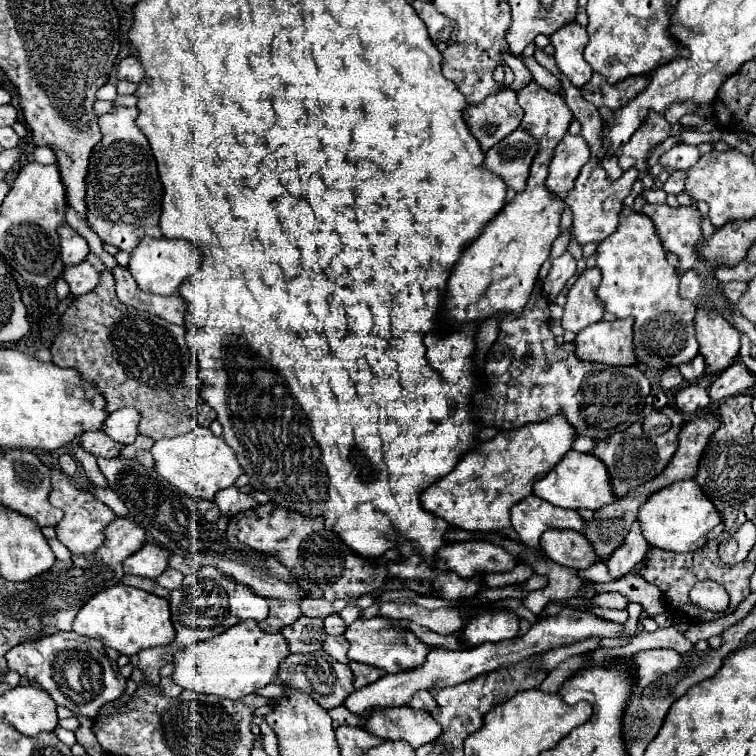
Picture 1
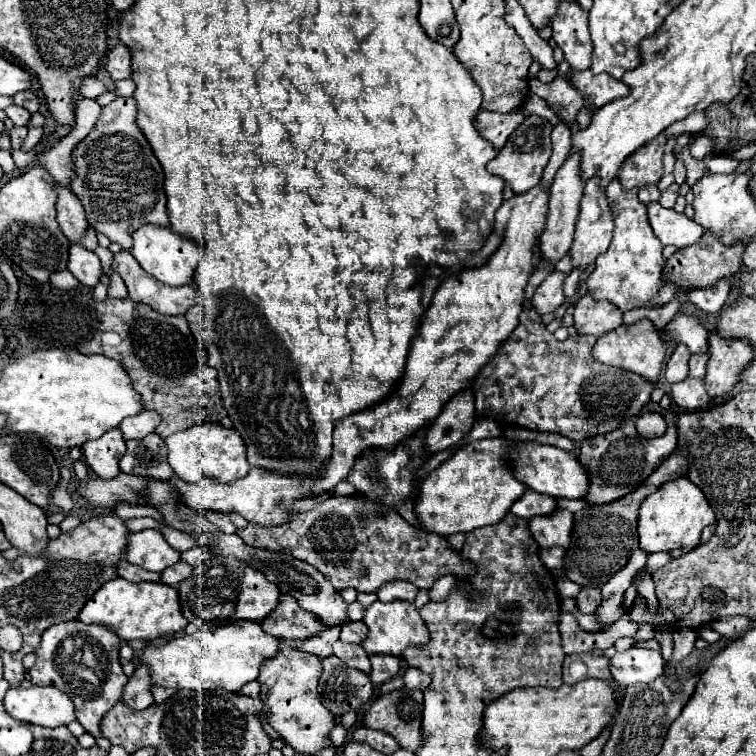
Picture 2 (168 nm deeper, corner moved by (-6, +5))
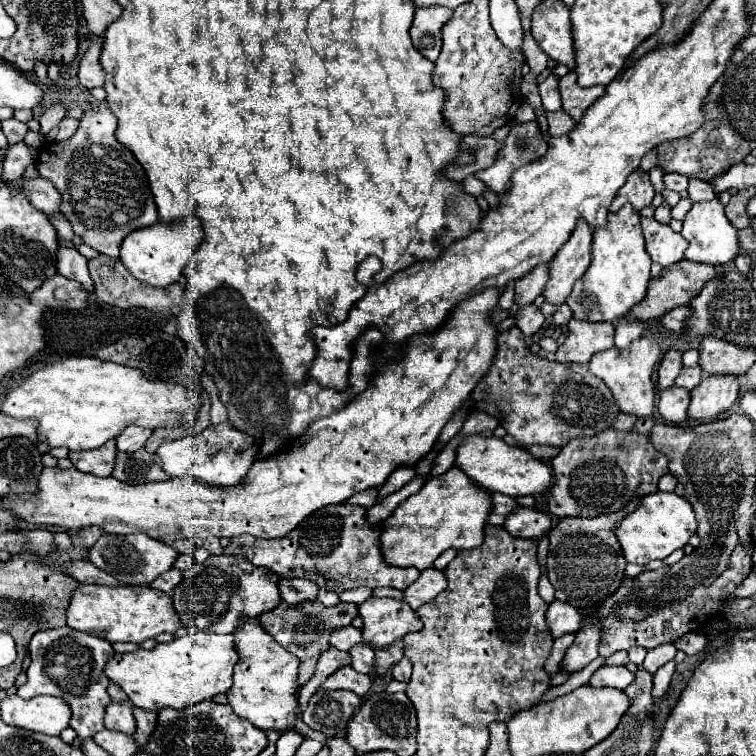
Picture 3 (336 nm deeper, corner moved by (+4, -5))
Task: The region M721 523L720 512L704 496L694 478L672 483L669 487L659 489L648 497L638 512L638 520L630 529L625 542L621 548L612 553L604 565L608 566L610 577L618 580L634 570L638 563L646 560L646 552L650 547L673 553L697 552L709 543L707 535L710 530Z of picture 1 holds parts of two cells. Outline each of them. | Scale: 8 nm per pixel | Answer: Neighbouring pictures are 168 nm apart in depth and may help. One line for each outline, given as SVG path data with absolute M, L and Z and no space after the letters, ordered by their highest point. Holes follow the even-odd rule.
M692 478L672 483L669 487L652 493L638 512L638 521L644 540L651 548L673 553L689 553L697 552L709 543L708 533L722 523L722 518Z
M636 520L621 548L612 553L612 556L604 563L608 566L610 577L618 580L630 573L638 563L646 560L645 556L649 548L648 542L644 540L644 535L640 531L639 521Z

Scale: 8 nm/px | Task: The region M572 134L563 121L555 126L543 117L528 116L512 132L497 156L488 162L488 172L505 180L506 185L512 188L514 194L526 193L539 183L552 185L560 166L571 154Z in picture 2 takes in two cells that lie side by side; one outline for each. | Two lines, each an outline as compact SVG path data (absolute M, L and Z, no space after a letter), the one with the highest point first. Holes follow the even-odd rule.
M531 115L512 132L506 145L498 151L497 156L488 162L487 169L490 174L500 176L506 185L512 188L514 194L528 192L541 183L543 170L552 155L551 132L554 128L548 120L537 115Z
M563 121L557 126L554 125L551 132L552 155L543 170L541 179L543 185L552 185L552 181L554 181L560 166L562 166L566 157L571 154L572 134L568 126L564 125Z

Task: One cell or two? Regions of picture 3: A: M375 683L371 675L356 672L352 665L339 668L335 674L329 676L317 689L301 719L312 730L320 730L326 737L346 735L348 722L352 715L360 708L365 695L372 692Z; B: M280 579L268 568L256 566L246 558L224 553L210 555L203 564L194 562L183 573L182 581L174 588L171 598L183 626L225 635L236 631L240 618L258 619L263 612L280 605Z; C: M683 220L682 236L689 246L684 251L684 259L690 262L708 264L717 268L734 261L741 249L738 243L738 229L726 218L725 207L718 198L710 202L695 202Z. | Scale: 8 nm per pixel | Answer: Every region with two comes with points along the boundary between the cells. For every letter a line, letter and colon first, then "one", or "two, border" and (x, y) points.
A: two, border (318, 692), (332, 689), (348, 689), (363, 698)
B: one
C: one

